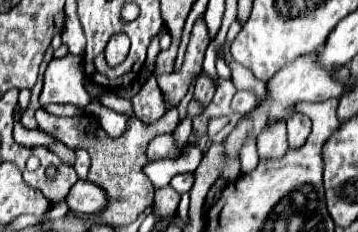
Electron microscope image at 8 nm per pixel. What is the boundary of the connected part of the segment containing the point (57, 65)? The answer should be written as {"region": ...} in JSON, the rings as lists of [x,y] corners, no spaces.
{"region":[[[66,55],[62,59],[52,59],[44,73],[40,105],[72,103],[84,109],[90,103],[90,95],[82,85],[84,79],[82,57]]]}

